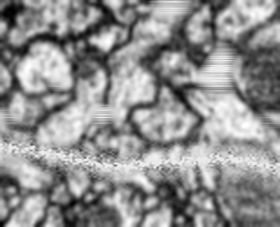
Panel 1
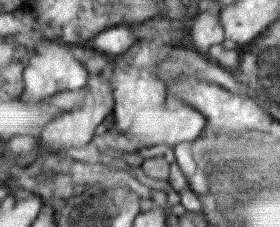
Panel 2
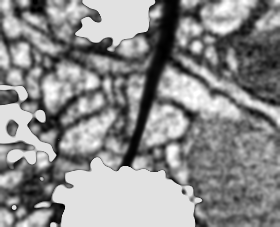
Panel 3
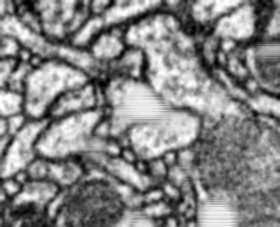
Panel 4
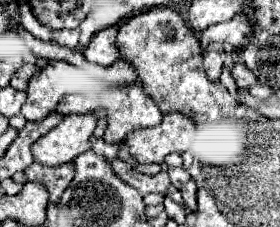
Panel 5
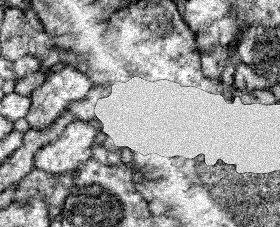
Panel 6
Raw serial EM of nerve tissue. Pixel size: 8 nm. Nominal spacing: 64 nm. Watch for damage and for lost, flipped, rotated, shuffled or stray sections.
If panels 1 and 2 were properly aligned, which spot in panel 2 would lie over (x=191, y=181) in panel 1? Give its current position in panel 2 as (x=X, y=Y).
(x=182, y=183)

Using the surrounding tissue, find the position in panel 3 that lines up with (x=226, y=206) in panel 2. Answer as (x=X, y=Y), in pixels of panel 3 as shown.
(x=212, y=202)

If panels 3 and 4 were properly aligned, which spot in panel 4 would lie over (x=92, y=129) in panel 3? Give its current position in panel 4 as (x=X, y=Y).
(x=78, y=125)

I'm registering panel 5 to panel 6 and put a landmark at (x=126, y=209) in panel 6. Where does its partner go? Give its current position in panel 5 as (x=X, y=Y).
(x=122, y=203)

